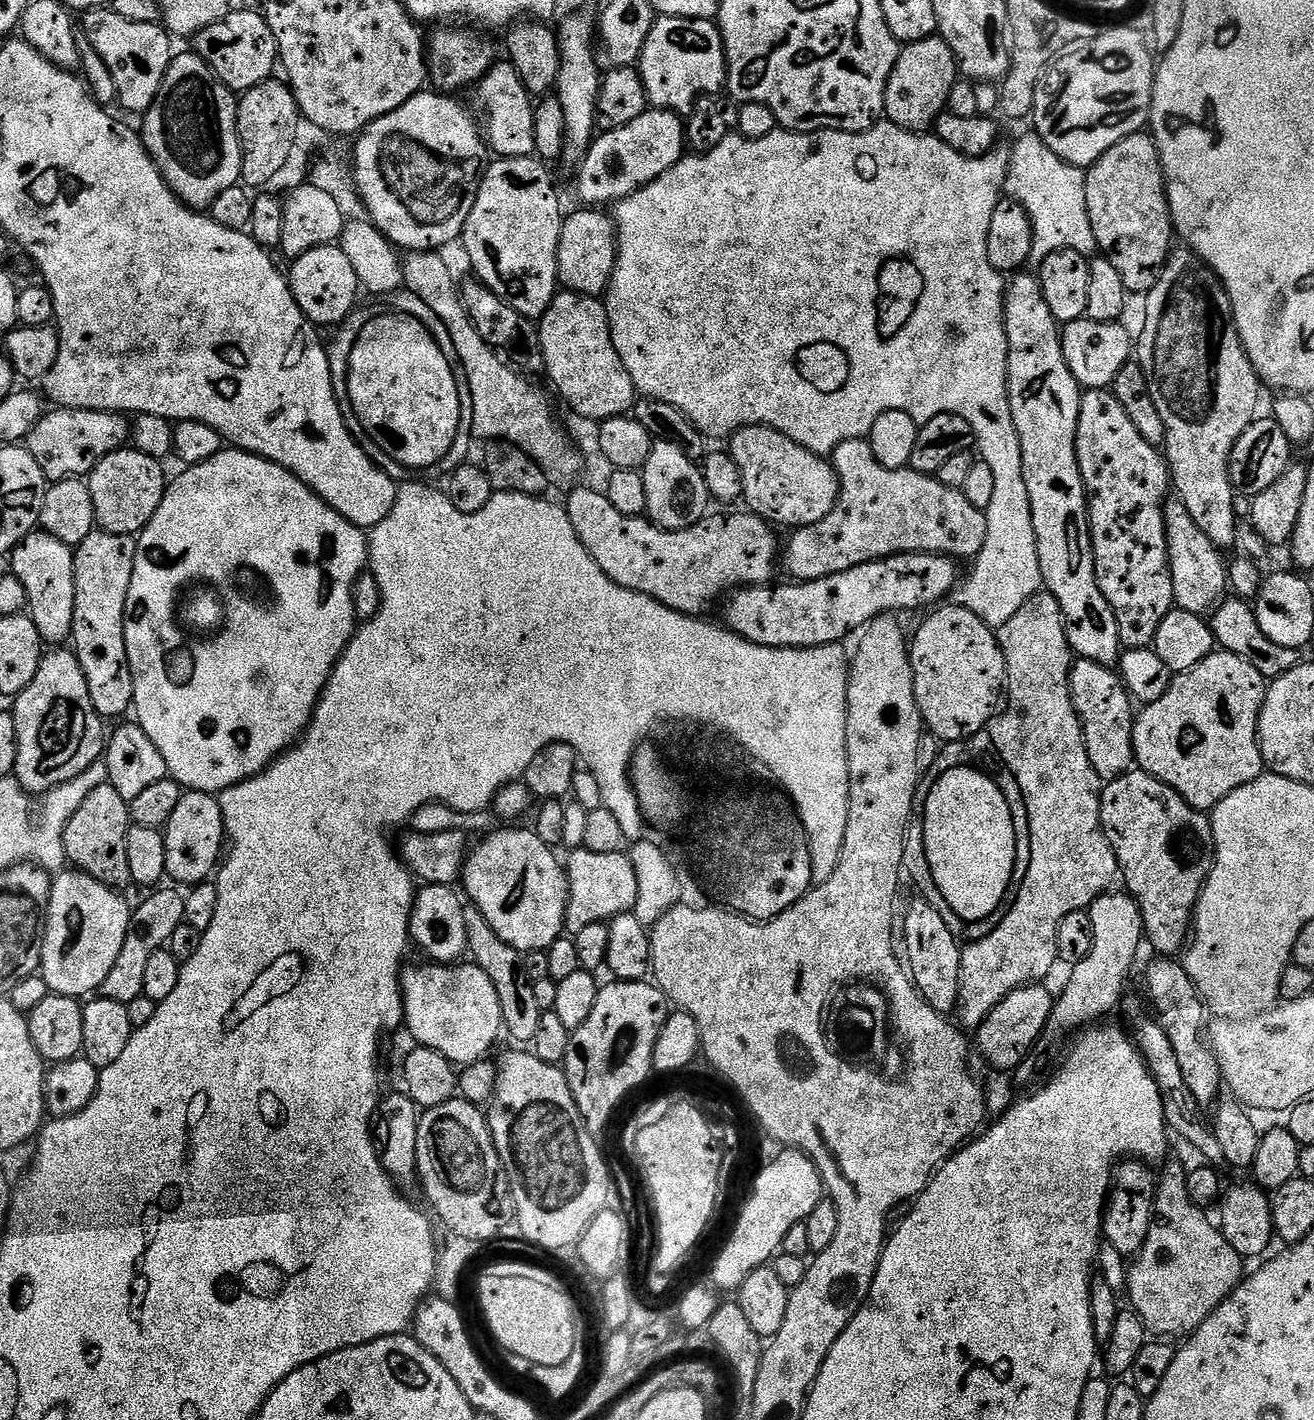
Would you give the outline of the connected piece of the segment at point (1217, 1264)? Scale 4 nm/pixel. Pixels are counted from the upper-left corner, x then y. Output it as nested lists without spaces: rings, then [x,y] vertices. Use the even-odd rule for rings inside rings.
[[[1172,1164],[1165,1170],[1164,1176],[1162,1172],[1156,1189],[1156,1215],[1152,1217],[1152,1225],[1142,1250],[1131,1261],[1128,1269],[1128,1285],[1126,1289],[1126,1296],[1132,1299],[1132,1304],[1130,1304],[1131,1311],[1137,1312],[1142,1318],[1142,1322],[1147,1326],[1149,1333],[1155,1334],[1157,1337],[1172,1338],[1168,1336],[1180,1336],[1179,1338],[1187,1338],[1191,1336],[1198,1326],[1202,1326],[1202,1322],[1206,1322],[1209,1314],[1240,1285],[1241,1280],[1246,1275],[1246,1269],[1244,1269],[1244,1264],[1246,1264],[1245,1257],[1240,1256],[1238,1250],[1234,1250],[1234,1246],[1230,1246],[1230,1242],[1226,1242],[1226,1238],[1221,1234],[1219,1227],[1213,1221],[1212,1224],[1208,1221],[1208,1215],[1209,1213],[1205,1209],[1200,1208],[1190,1198],[1186,1168],[1183,1168],[1180,1164]]]

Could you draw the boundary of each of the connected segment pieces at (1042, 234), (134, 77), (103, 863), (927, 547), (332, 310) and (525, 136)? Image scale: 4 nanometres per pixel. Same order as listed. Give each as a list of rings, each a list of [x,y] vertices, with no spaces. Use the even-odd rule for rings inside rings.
[[[1035,134],[1021,138],[1017,144],[1011,145],[1012,157],[1008,167],[1008,177],[1004,183],[1004,192],[1007,199],[1017,200],[1026,210],[1032,223],[1034,242],[1032,243],[1031,263],[1039,266],[1054,250],[1078,250],[1078,254],[1091,257],[1097,251],[1094,230],[1090,226],[1090,214],[1086,210],[1086,182],[1084,181],[1085,169],[1075,168],[1070,162],[1058,158],[1046,142]]]
[[[111,7],[93,8],[83,13],[82,34],[90,38],[90,46],[98,50],[102,62],[114,74],[114,82],[120,91],[119,107],[128,112],[143,114],[158,98],[158,90],[166,78],[166,70],[170,66],[174,49],[173,37],[160,24],[146,22],[129,22],[119,14],[114,14]]]
[[[106,783],[98,786],[98,790],[94,790],[94,794],[90,794],[90,798],[86,798],[86,802],[82,802],[82,806],[78,806],[74,818],[70,818],[70,822],[66,826],[64,835],[64,854],[67,863],[73,869],[84,872],[90,878],[102,882],[107,888],[117,890],[124,890],[124,887],[129,887],[132,884],[130,861],[126,854],[126,834],[130,827],[128,806],[129,801],[124,800],[122,794],[118,794],[118,790],[114,790],[112,784]]]
[[[867,439],[851,440],[850,442],[842,442],[833,450],[830,457],[830,463],[836,469],[836,476],[840,480],[840,493],[838,494],[838,502],[834,506],[834,510],[830,510],[830,514],[826,514],[826,518],[822,518],[822,522],[818,522],[814,526],[806,526],[805,528],[797,528],[791,533],[792,536],[788,540],[788,545],[782,548],[782,564],[788,567],[788,572],[793,581],[803,582],[806,580],[817,580],[818,578],[826,578],[830,574],[838,574],[842,570],[850,570],[859,564],[865,564],[871,560],[885,560],[887,556],[900,556],[904,552],[927,552],[937,556],[951,556],[953,558],[961,558],[960,556],[968,556],[974,558],[982,550],[982,546],[986,542],[986,530],[988,529],[988,517],[985,509],[973,506],[970,498],[966,498],[966,494],[959,488],[951,488],[946,486],[942,481],[937,480],[935,476],[927,476],[921,472],[915,472],[912,467],[906,468],[887,468],[882,466],[874,458],[874,450],[868,445]]]
[[[323,244],[314,250],[306,250],[306,254],[295,257],[291,264],[292,269],[286,272],[288,285],[292,287],[302,314],[306,314],[313,324],[338,326],[357,307],[356,295],[361,295],[362,289],[358,274],[354,274],[354,266],[350,258],[346,258],[343,247]]]
[[[497,62],[493,64],[489,72],[475,85],[474,91],[476,91],[476,100],[480,103],[481,110],[484,111],[482,124],[486,129],[486,143],[489,149],[500,158],[535,157],[536,109],[534,97],[531,92],[526,90],[518,70],[514,70],[512,63]]]

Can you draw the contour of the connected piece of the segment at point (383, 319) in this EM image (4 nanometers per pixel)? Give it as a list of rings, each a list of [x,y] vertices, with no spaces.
[[[373,315],[369,324],[364,327],[362,334],[358,334],[358,342],[354,342],[354,350],[348,359],[348,389],[350,390],[350,402],[352,403],[351,415],[356,415],[358,423],[364,427],[363,435],[372,439],[390,456],[395,462],[404,465],[405,469],[412,468],[432,468],[439,460],[444,460],[448,456],[448,451],[456,444],[456,435],[460,432],[460,396],[462,400],[462,390],[455,384],[455,375],[450,370],[450,365],[446,362],[446,355],[442,354],[438,348],[438,342],[432,332],[428,333],[428,328],[420,320],[415,320],[412,316],[380,316]]]

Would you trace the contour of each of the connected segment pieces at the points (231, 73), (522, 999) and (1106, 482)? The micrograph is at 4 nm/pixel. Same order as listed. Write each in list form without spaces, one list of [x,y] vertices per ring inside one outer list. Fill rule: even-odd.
[[[229,11],[225,20],[206,26],[194,37],[194,51],[214,70],[214,74],[230,91],[243,94],[267,80],[273,79],[278,68],[276,39],[263,15],[256,12]]]
[[[468,906],[465,907],[464,913],[466,914],[467,955],[479,968],[486,970],[490,982],[494,982],[494,990],[498,990],[498,1002],[502,1002],[503,1031],[507,1035],[509,1032],[516,1040],[532,1041],[538,1034],[541,1012],[534,998],[533,981],[529,980],[524,969],[524,956],[514,946],[502,942],[498,934],[494,934],[490,922],[482,918],[482,910]]]
[[[1089,388],[1081,395],[1076,453],[1088,491],[1094,570],[1118,618],[1121,649],[1151,648],[1162,618],[1176,603],[1164,521],[1164,505],[1170,496],[1168,462],[1157,445],[1138,434],[1122,402],[1106,388]]]

